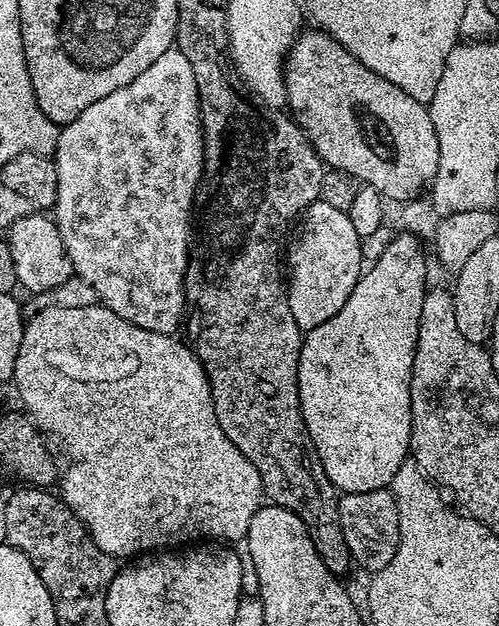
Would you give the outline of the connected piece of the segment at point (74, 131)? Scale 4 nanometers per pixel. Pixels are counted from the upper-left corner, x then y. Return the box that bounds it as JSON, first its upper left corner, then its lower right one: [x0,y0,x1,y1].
[53,50,199,335]

